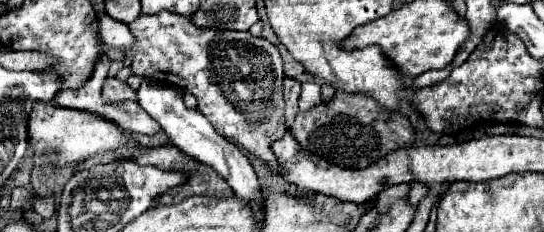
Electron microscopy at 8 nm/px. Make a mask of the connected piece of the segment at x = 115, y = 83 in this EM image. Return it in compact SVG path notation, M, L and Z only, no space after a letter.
M107 78L103 84L105 100L135 100L135 90L131 90L125 82L117 78Z

